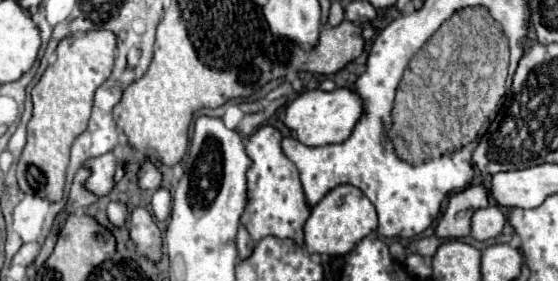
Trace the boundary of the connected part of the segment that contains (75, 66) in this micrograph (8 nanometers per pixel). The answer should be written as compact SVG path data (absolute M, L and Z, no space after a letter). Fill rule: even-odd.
M104 29L88 31L74 39L66 37L56 49L56 61L48 65L38 85L32 89L34 115L28 123L28 143L18 159L18 187L24 193L48 201L60 201L66 181L68 155L74 139L86 131L96 89L110 77L116 55L116 35Z

